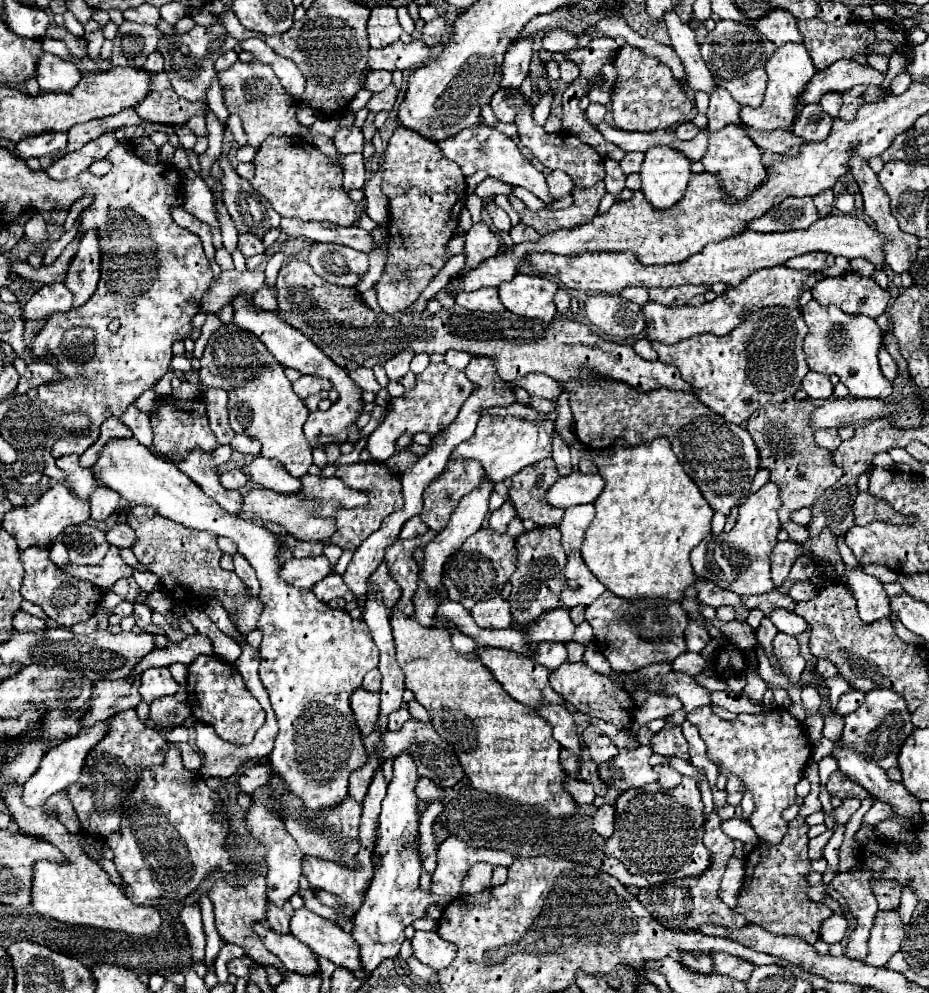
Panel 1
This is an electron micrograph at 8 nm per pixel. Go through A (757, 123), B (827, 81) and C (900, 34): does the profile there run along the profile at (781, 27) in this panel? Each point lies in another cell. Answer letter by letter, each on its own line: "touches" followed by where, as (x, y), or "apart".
A: touches (789, 42)
B: apart
C: touches (799, 31)

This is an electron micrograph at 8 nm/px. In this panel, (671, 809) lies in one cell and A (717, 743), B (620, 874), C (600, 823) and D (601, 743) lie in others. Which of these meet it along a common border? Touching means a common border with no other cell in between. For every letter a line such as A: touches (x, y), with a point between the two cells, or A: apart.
A: apart
B: touches (627, 868)
C: touches (613, 822)
D: apart

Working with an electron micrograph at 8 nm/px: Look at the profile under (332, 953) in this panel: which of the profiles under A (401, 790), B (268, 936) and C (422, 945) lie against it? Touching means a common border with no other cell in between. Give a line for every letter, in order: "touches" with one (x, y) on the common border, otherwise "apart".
A: touches (359, 952)
B: touches (303, 943)
C: apart

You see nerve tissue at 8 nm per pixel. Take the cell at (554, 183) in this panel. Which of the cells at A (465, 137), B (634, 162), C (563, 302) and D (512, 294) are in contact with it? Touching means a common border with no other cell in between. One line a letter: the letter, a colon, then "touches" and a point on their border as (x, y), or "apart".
A: touches (547, 186)
B: apart
C: apart
D: apart

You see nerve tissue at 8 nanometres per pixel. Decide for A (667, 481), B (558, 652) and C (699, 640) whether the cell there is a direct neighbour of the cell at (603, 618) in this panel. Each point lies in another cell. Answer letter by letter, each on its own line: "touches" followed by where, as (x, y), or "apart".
A: touches (641, 598)
B: apart
C: touches (684, 635)

